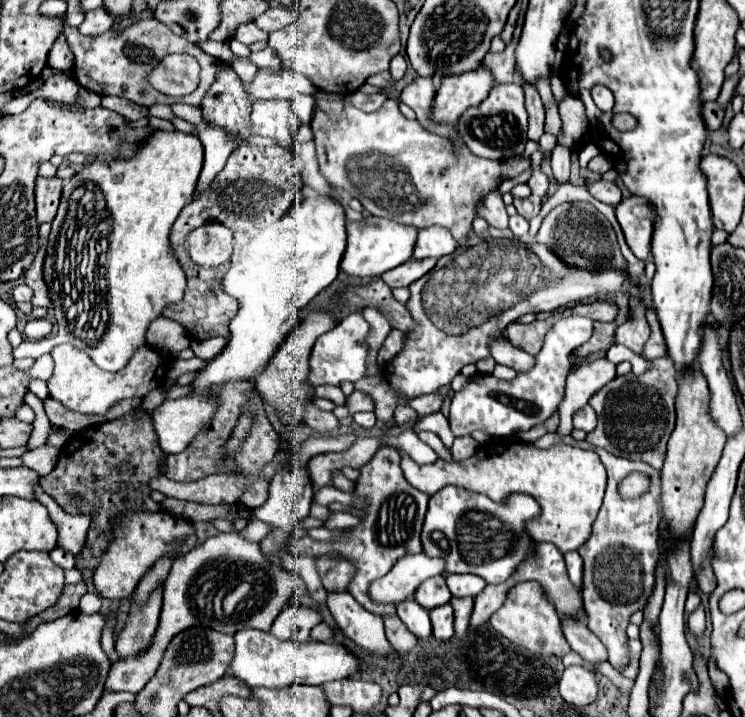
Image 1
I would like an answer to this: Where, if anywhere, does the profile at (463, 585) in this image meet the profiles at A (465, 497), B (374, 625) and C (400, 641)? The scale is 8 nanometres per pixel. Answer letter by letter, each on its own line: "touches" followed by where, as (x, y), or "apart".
A: touches (469, 574)
B: apart
C: apart

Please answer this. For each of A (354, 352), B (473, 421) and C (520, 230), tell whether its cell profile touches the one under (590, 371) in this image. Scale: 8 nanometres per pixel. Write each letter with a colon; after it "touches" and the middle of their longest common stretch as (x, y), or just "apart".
A: apart
B: touches (564, 391)
C: apart

